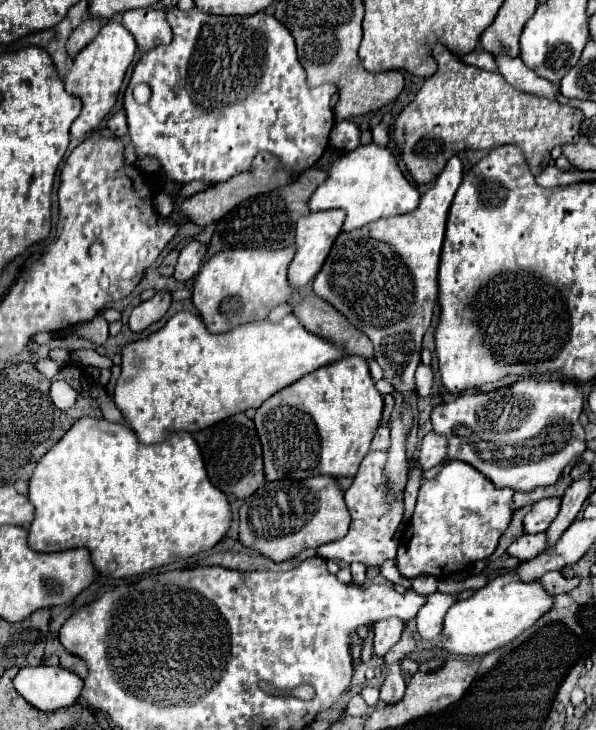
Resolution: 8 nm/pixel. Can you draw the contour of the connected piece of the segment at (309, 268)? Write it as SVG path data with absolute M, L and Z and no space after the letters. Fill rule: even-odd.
M337 210L337 212L311 212L307 216L301 216L295 228L295 246L297 246L297 254L289 266L289 282L293 288L301 288L305 284L309 284L317 272L321 270L325 258L329 256L329 250L333 246L333 240L337 240L337 236L341 234L341 224L345 222L345 212Z

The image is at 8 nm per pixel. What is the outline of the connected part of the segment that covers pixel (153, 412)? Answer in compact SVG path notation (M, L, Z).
M181 310L171 316L161 330L121 348L121 376L115 386L115 404L137 434L139 442L157 444L175 430L199 432L201 428L213 426L237 412L259 408L275 392L343 356L345 352L341 348L337 350L331 342L305 330L295 316L287 316L279 324L269 320L251 322L223 334L211 334L197 314Z

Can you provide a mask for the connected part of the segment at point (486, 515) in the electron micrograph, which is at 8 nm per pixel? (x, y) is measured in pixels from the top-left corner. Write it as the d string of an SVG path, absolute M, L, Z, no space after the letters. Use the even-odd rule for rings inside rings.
M447 460L433 480L421 484L415 514L399 540L395 556L399 574L409 580L419 574L451 578L465 572L473 562L491 556L511 522L513 494L511 488L493 486L471 464Z

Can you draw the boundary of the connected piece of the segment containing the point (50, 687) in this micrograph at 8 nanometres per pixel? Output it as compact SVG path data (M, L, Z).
M39 664L35 668L21 668L15 678L15 690L43 712L75 704L81 688L83 680L61 666Z

